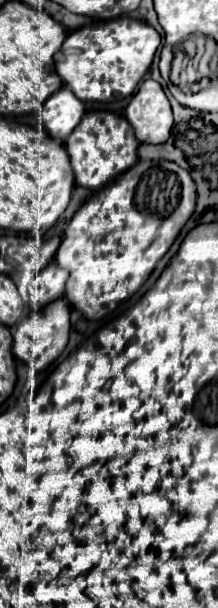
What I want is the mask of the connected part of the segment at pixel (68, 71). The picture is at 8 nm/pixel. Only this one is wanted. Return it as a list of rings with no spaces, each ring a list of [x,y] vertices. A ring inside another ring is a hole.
[[[114,18],[96,26],[84,26],[72,32],[62,50],[54,56],[56,72],[62,82],[82,102],[112,102],[130,96],[142,76],[148,72],[160,46],[160,34],[146,22],[134,18]],[[66,50],[82,50],[80,54],[64,54]]]

